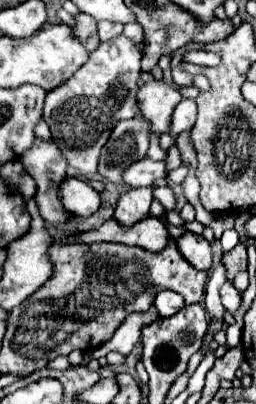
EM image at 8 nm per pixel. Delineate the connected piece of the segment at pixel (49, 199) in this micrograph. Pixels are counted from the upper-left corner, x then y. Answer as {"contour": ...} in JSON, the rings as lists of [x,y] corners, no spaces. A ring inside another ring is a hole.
{"contour":[[[36,139],[34,145],[20,157],[24,169],[36,181],[36,205],[42,219],[64,223],[70,215],[58,201],[58,183],[66,179],[66,159],[52,141]]]}

